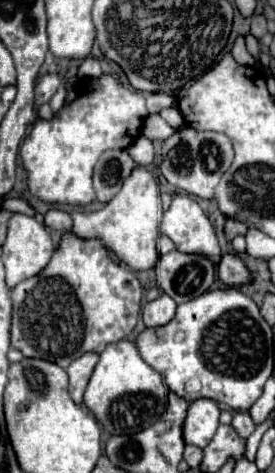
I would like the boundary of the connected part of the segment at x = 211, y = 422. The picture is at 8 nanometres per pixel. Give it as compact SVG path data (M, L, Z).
M193 400L183 420L183 440L205 448L219 426L219 408L213 400Z

